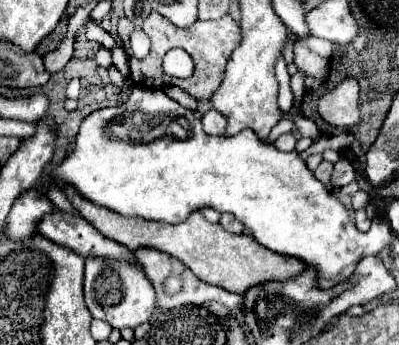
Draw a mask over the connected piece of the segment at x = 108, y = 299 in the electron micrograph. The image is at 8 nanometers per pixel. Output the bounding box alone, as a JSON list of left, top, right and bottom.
[84,259,156,329]

